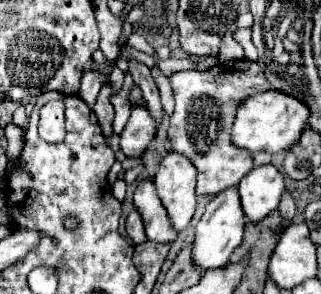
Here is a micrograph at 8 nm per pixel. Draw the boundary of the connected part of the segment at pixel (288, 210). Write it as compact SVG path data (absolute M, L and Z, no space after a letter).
M287 191L287 193L283 193L283 197L281 197L279 213L281 213L281 217L283 217L283 229L285 229L287 225L291 225L293 215L295 215L295 201L293 201L293 197L291 197L291 193L289 193L289 191Z

